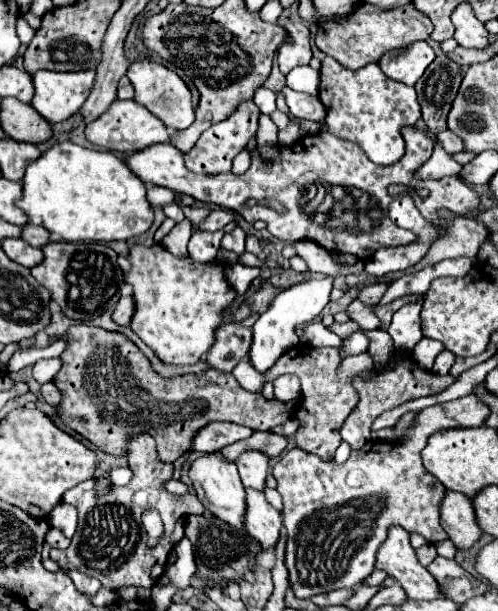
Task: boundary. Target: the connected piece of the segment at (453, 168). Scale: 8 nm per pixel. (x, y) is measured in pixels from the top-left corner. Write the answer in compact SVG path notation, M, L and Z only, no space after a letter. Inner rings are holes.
M435 138L433 140L433 154L427 160L427 164L421 166L419 178L443 178L443 176L457 176L461 172L461 164L453 160L451 154L447 154L441 148L441 142Z

